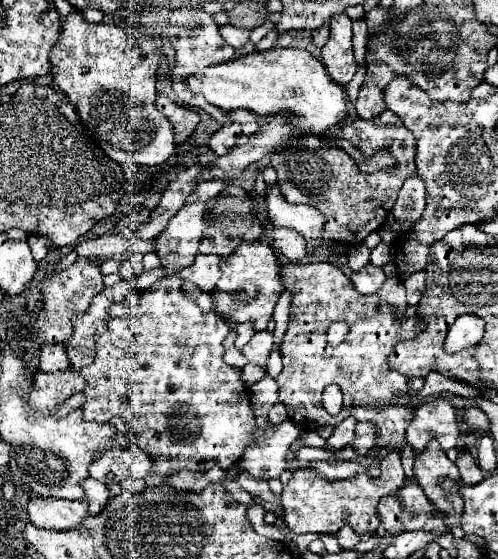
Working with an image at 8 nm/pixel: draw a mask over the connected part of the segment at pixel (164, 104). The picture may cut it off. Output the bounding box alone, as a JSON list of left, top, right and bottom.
[156,95,200,143]

